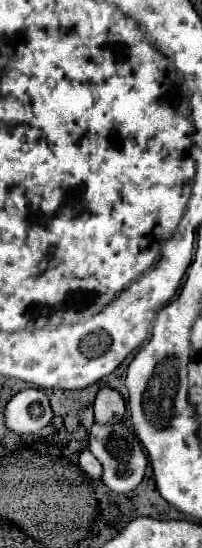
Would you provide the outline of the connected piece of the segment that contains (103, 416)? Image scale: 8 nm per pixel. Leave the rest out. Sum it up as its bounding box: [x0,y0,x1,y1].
[94,386,126,424]

